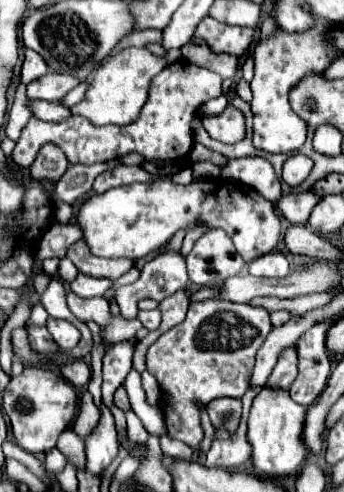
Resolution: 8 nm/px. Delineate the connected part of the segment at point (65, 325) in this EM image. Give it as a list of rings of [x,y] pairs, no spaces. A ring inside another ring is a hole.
[[[47,319],[47,329],[51,333],[51,337],[55,339],[55,343],[69,351],[73,347],[77,347],[79,339],[81,339],[81,333],[77,331],[75,325],[71,325],[69,321],[61,321],[61,319]]]

